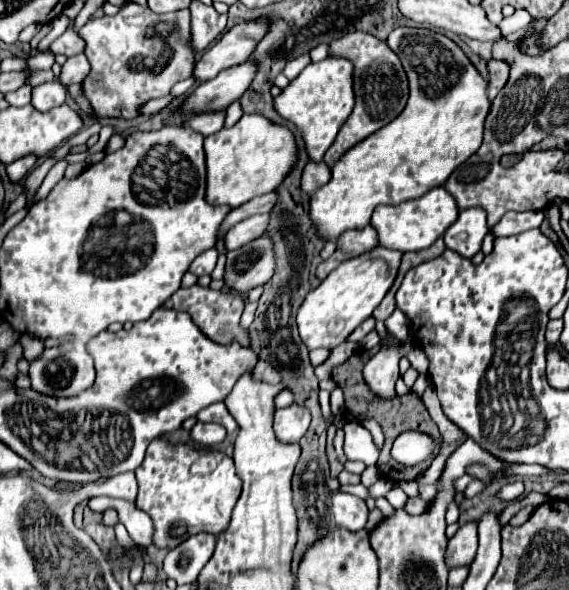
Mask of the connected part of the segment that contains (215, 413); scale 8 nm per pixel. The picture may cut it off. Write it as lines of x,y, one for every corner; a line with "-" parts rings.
214,403
214,405
210,405
210,409
202,409
202,413
198,413
196,417
198,417
198,421
218,423
218,425
226,427
228,433
234,433
234,429
238,427
238,423
234,421
234,417
230,415
230,411
226,409
224,403

